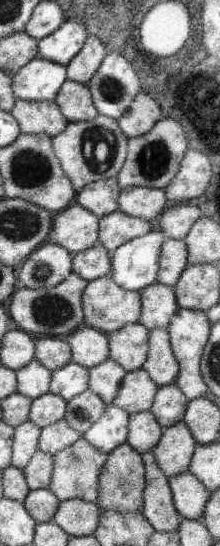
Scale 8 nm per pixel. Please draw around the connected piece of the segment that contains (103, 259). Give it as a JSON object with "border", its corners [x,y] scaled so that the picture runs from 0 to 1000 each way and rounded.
{"border":[[[445,445],[336,465],[336,502],[409,515],[468,509],[505,495],[500,463]]]}

